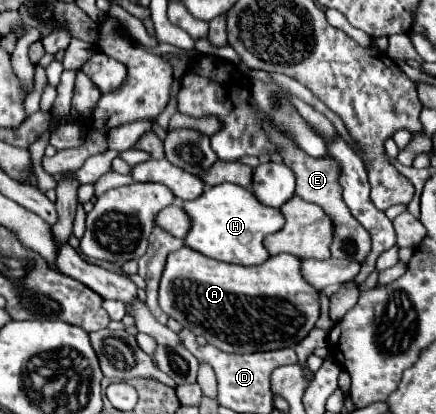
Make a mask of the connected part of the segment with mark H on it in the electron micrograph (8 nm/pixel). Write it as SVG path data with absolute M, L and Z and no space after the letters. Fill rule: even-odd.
M214 185L198 199L184 201L182 209L192 221L184 243L206 257L236 265L264 263L270 257L262 245L264 237L276 233L284 225L284 217L278 209L262 205L248 189L238 185Z

